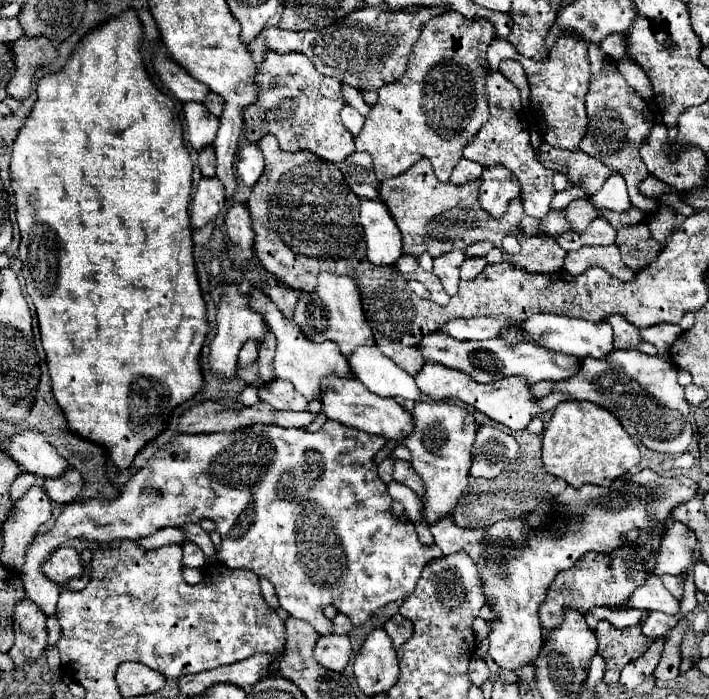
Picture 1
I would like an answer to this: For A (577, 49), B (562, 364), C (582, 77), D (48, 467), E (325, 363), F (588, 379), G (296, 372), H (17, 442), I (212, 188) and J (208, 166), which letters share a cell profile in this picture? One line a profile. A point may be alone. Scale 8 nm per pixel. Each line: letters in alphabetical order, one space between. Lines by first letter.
A C
B
D H
E G
F
I
J

